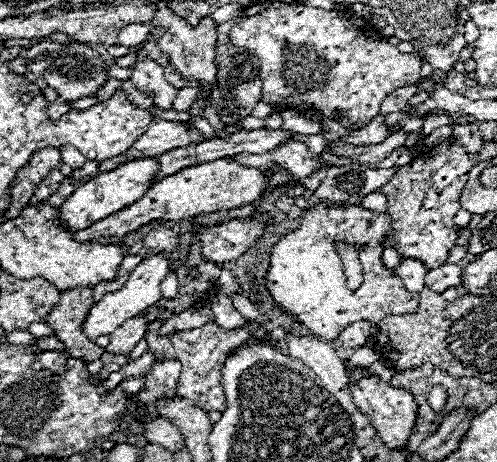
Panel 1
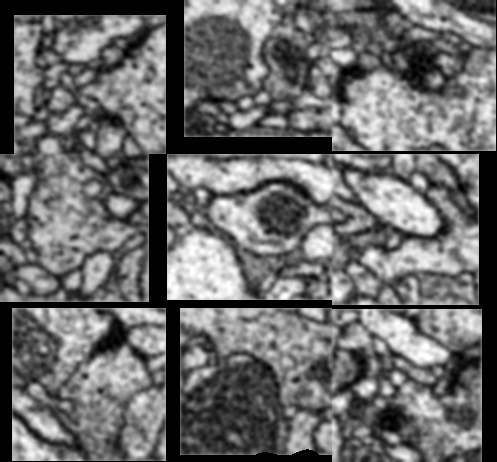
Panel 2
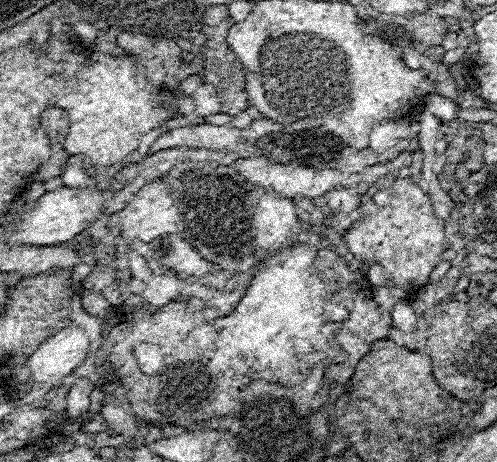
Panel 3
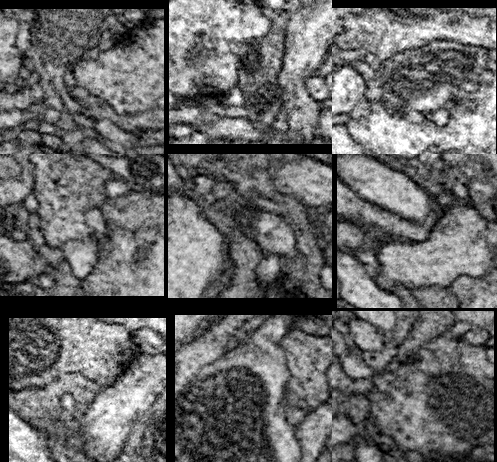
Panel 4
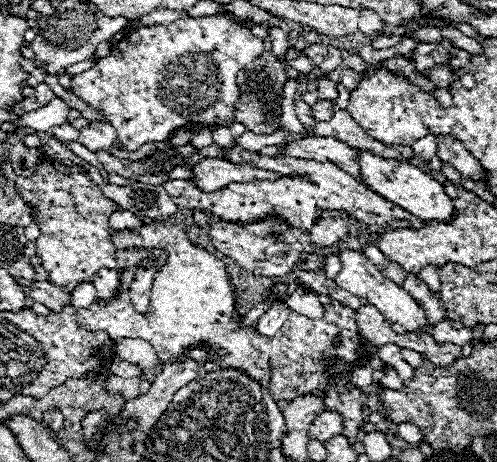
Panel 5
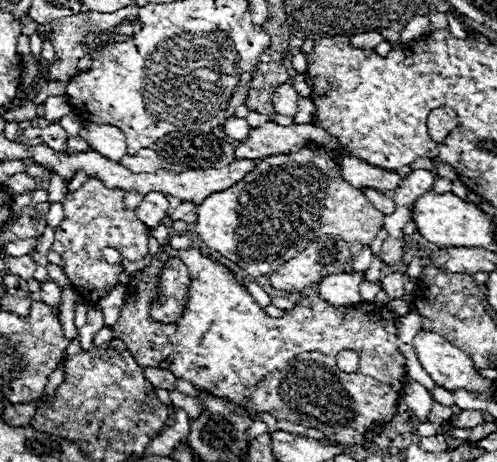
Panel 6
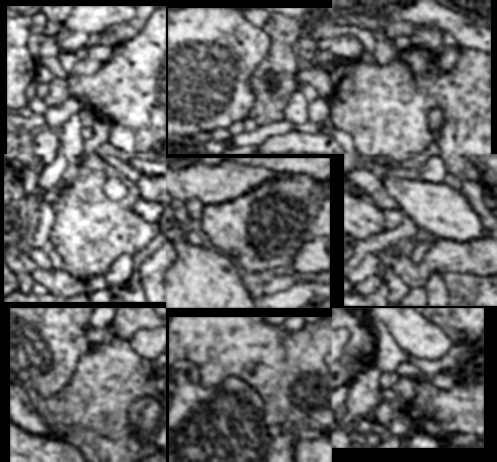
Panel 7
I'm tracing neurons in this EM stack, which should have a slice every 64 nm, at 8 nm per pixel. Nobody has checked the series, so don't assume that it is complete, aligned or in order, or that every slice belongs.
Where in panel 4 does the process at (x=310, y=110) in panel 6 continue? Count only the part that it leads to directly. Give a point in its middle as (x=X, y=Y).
(x=348, y=88)

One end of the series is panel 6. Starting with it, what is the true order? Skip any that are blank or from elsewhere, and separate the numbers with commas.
6, 3, 7, 2, 5, 1, 4

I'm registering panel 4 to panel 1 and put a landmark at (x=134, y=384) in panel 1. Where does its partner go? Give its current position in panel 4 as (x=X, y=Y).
(x=359, y=386)

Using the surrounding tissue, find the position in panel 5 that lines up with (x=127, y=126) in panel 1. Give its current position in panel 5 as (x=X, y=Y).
(x=372, y=112)

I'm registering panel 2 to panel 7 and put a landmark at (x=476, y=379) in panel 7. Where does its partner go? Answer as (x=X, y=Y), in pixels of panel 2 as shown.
(x=474, y=393)

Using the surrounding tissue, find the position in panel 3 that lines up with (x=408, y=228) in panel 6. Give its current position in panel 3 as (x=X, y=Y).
(x=88, y=228)

